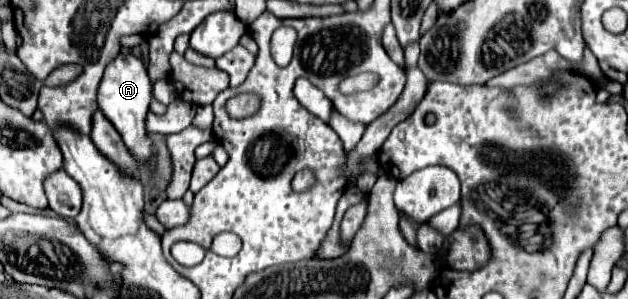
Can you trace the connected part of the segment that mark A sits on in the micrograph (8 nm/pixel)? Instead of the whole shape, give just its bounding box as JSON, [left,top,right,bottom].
[97,51,153,163]

